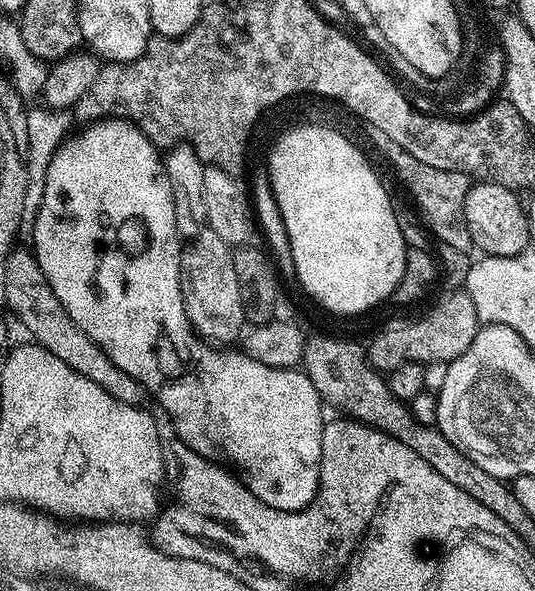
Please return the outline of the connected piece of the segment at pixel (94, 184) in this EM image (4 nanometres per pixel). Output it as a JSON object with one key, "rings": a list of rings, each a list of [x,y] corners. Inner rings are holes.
{"rings":[[[99,119],[96,123],[86,124],[82,129],[67,137],[56,150],[55,156],[49,161],[49,169],[43,186],[43,200],[35,218],[35,228],[30,242],[33,244],[33,254],[40,266],[41,272],[47,278],[56,297],[65,307],[69,317],[84,331],[89,338],[97,343],[117,365],[117,369],[124,370],[129,377],[133,377],[144,387],[151,399],[159,402],[159,407],[171,418],[171,427],[175,430],[178,442],[195,451],[201,457],[212,459],[214,463],[226,465],[234,469],[241,476],[243,483],[253,493],[253,497],[261,500],[264,507],[272,507],[278,511],[300,511],[313,501],[319,488],[319,462],[321,461],[321,433],[325,416],[325,404],[319,398],[317,389],[313,389],[313,381],[299,369],[284,369],[270,367],[254,360],[242,350],[216,349],[212,344],[203,342],[195,334],[194,327],[187,319],[181,281],[179,280],[179,256],[181,254],[181,236],[175,232],[175,218],[173,217],[173,193],[169,189],[167,172],[164,160],[161,158],[160,148],[145,137],[140,127],[128,119]]]}

